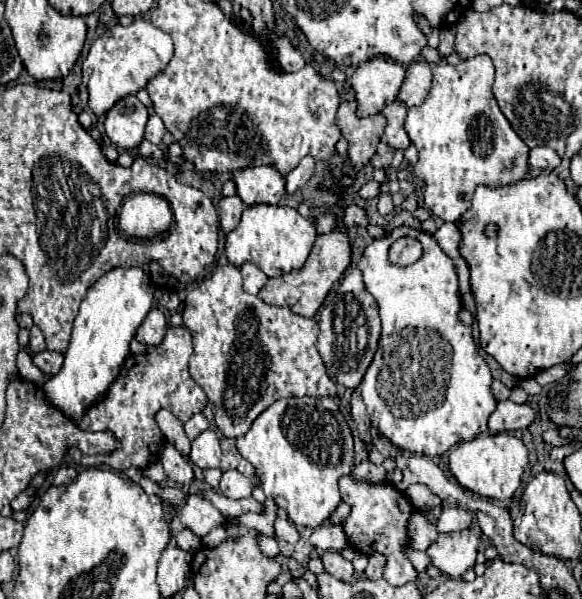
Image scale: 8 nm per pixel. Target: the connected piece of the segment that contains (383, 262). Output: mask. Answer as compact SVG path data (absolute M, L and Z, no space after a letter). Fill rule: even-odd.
M397 227L389 235L375 239L371 245L365 247L363 257L359 261L359 269L363 271L367 291L377 299L383 323L379 347L359 385L359 393L373 419L373 427L381 427L381 433L399 449L407 449L411 453L427 457L443 455L455 443L469 441L479 433L485 433L487 419L497 407L497 401L491 393L493 377L473 341L473 329L459 321L459 309L463 307L463 299L459 295L455 263L443 253L433 235L411 227ZM403 235L413 235L423 245L423 257L409 267L391 265L387 259L391 243Z

